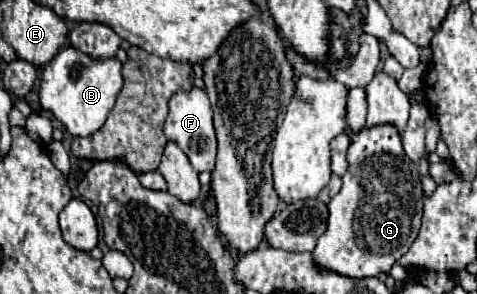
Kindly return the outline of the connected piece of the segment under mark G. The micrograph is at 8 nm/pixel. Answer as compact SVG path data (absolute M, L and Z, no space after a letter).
M394 124L358 130L348 148L348 170L342 176L342 188L328 204L328 230L318 238L316 264L352 278L388 274L392 264L416 240L422 220L422 198L418 164L404 154L400 130Z

